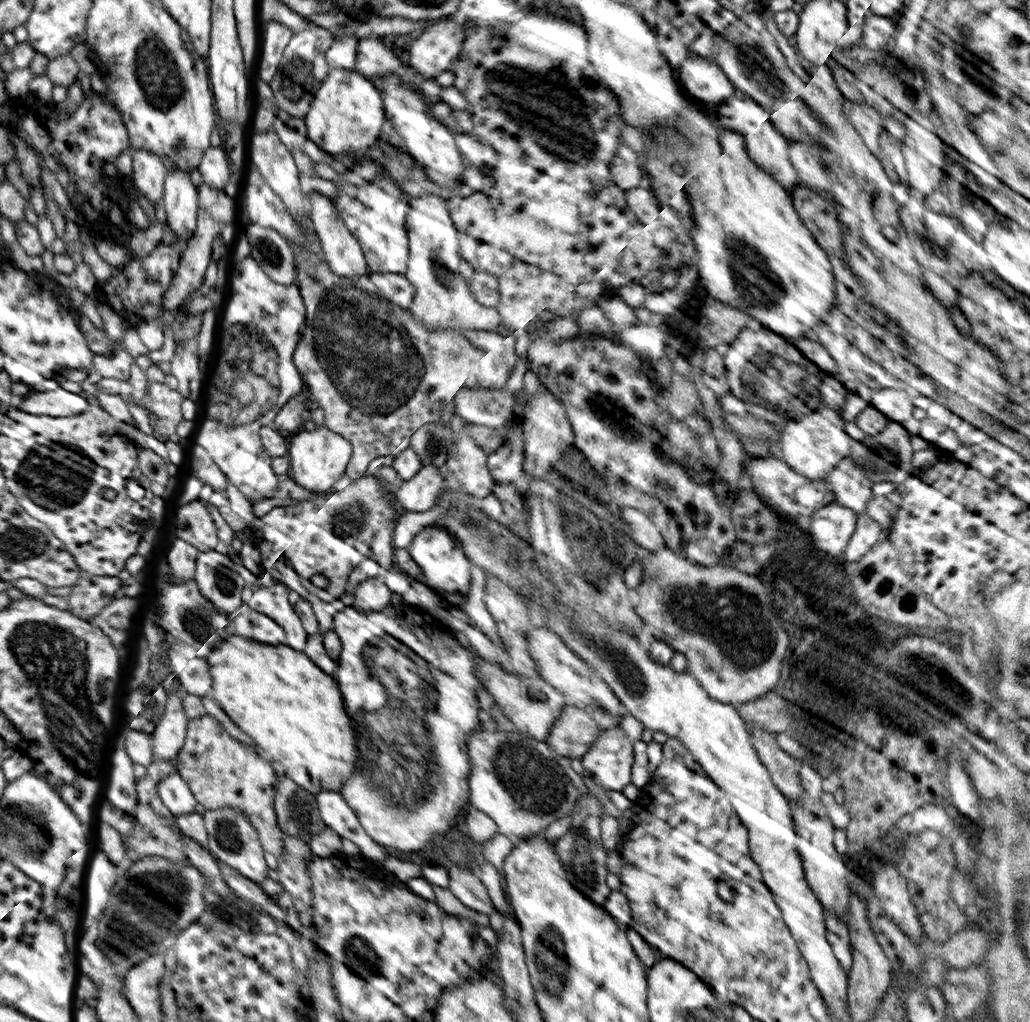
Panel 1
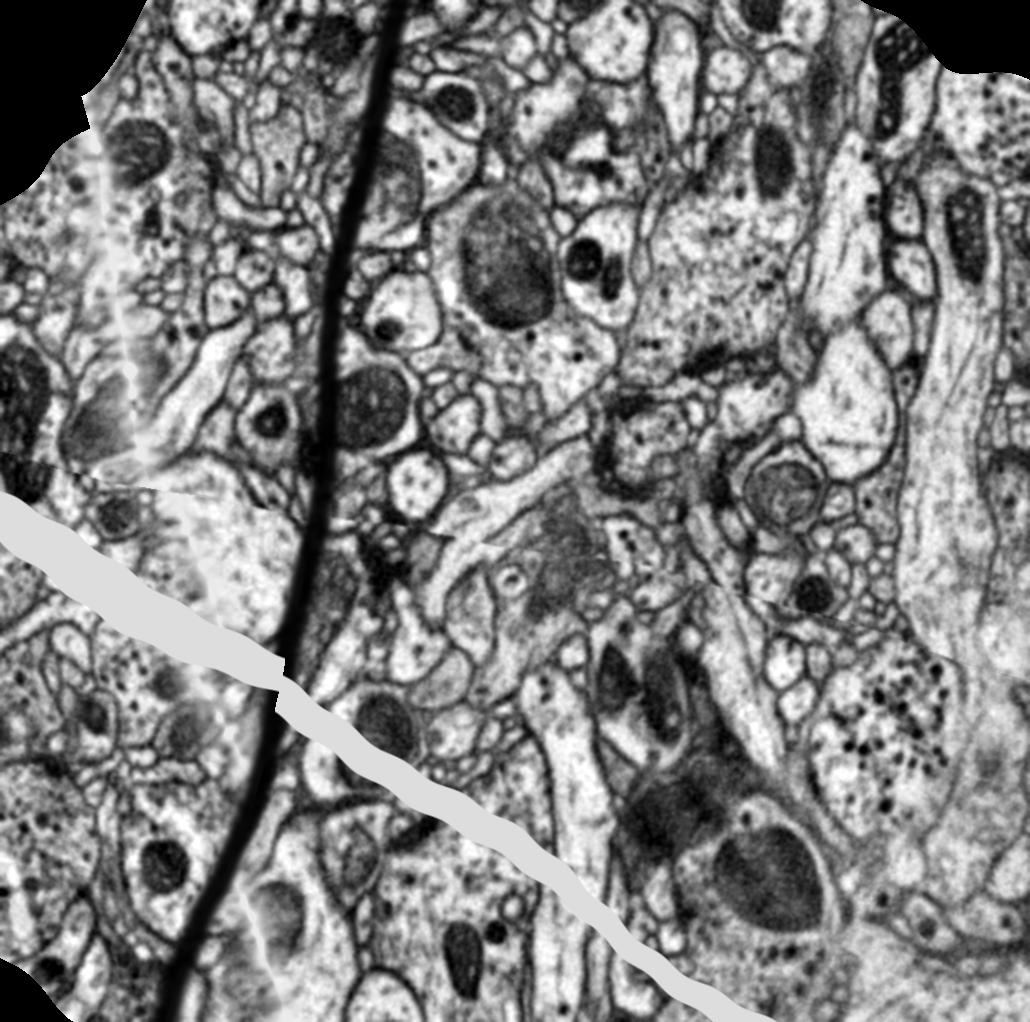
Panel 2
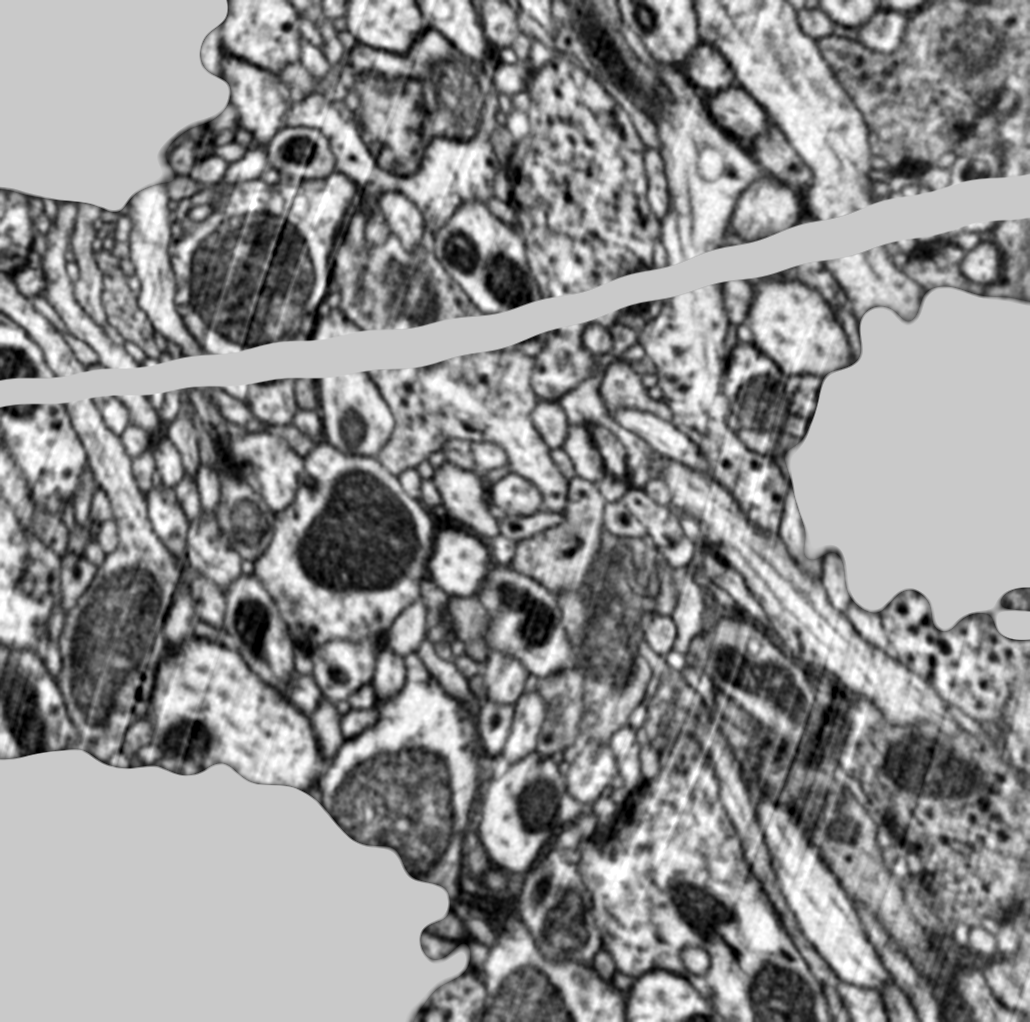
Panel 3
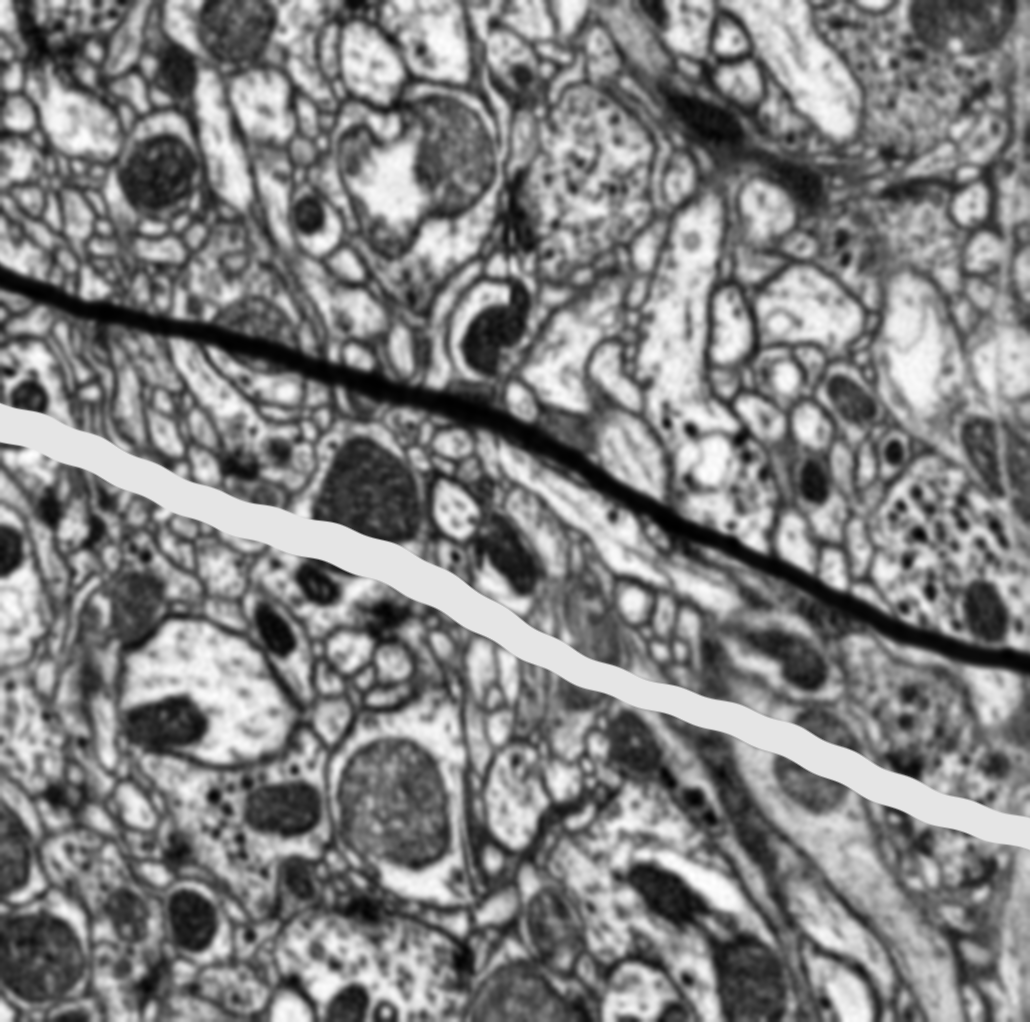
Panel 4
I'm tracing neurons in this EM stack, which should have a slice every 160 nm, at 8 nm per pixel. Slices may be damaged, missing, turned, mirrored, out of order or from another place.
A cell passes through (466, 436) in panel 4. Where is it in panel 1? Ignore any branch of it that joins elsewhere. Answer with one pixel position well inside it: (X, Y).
(420, 493)

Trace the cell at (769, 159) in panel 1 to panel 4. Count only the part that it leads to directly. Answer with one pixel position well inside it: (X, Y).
(767, 213)

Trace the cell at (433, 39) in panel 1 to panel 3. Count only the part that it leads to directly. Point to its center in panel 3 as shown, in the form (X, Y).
(500, 20)

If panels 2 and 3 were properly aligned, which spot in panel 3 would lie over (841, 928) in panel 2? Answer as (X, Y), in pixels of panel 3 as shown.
(1024, 773)

